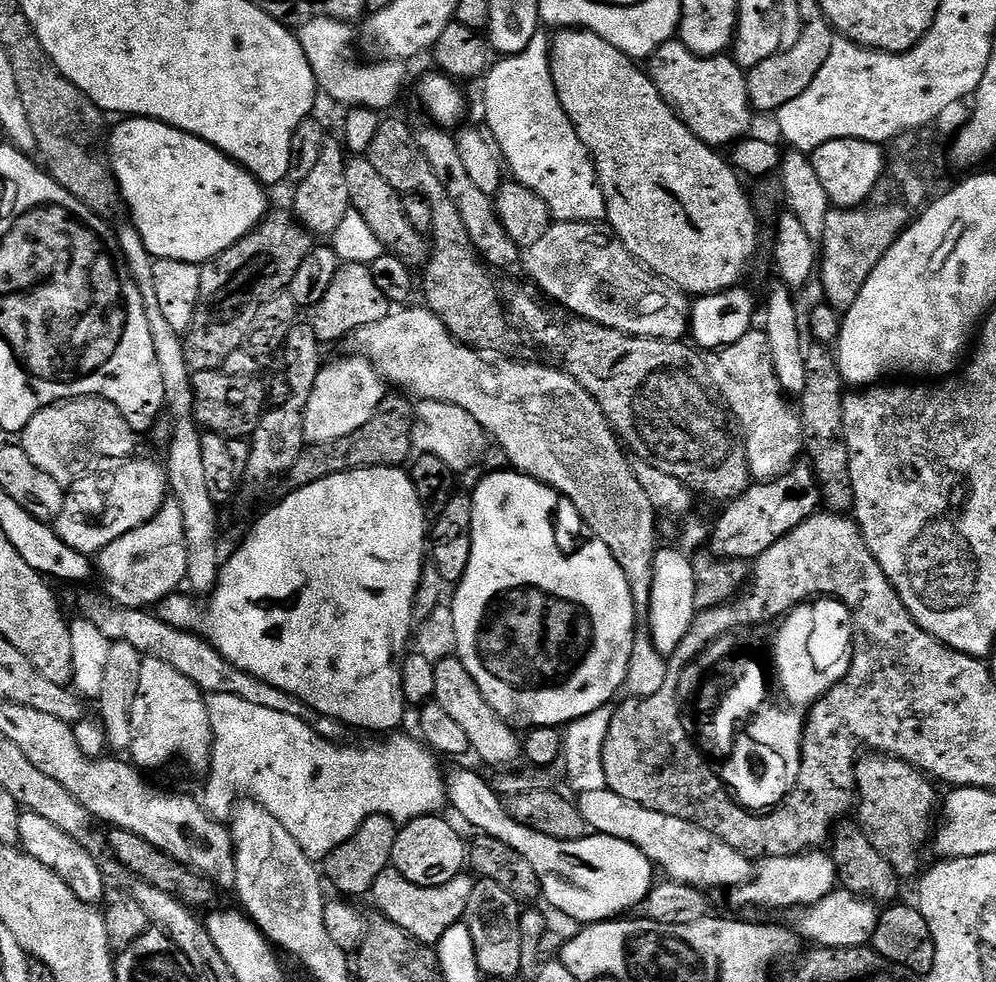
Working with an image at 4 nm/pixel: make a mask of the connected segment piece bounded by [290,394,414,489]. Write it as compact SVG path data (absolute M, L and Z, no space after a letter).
M385 395L378 410L370 418L370 422L354 430L354 434L346 434L346 438L338 438L334 442L308 444L304 453L298 458L298 462L292 467L291 487L297 489L310 486L314 482L322 482L322 478L330 478L334 474L342 474L350 470L398 468L407 465L414 452L412 447L413 415L414 404L407 395Z

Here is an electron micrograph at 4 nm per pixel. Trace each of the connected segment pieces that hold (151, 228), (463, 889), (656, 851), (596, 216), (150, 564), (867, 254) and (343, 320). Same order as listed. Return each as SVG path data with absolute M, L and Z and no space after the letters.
M144 116L124 118L119 122L121 124L113 132L111 129L107 133L106 159L111 167L112 176L116 179L116 185L120 188L120 197L124 200L127 211L129 213L132 211L130 223L138 230L146 250L156 260L177 260L178 262L203 265L205 260L212 260L218 254L222 254L222 250L234 246L234 242L238 242L251 228L255 228L268 215L270 205L268 205L267 198L264 197L265 185L261 184L255 176L251 176L243 166L237 164L226 154L222 154L222 150L210 146L210 142L186 134L169 124L163 124L160 120L147 120Z
M390 866L382 870L382 874L378 874L370 893L370 900L376 903L376 908L380 911L377 913L383 919L406 930L406 934L410 934L419 944L435 946L439 944L442 934L450 930L450 926L463 921L473 883L471 875L461 874L442 886L418 886L402 878L402 874L398 874L398 870Z
M608 787L579 794L578 807L593 833L622 838L622 842L638 846L638 850L642 850L642 854L646 854L646 858L659 871L661 868L668 875L665 877L669 881L688 884L691 888L701 890L732 890L748 883L754 875L754 866L749 857L726 846L726 842L722 842L714 834L682 818L646 810L646 806L638 806L638 802L626 802L626 798L618 798L618 794L614 794Z
M547 31L534 34L530 46L513 56L497 59L483 77L484 116L488 119L487 131L506 165L514 175L515 183L526 186L546 202L553 221L566 224L590 224L600 222L608 215L608 207L600 189L600 177L592 163L582 138L574 130L562 102L558 102L558 90L554 90L552 77L552 42Z
M169 498L164 501L154 518L150 518L145 524L137 524L129 527L117 540L110 542L95 557L94 564L104 579L103 591L113 604L121 604L127 608L151 609L177 591L179 584L183 585L188 578L188 555L186 554L186 525L182 522L182 510L176 499Z
M865 202L858 208L833 207L826 214L826 230L818 241L818 280L820 276L820 288L824 291L823 299L837 310L847 310L854 306L858 294L862 294L862 286L866 286L866 278L874 274L874 266L878 266L880 259L888 253L890 246L908 227L914 216L914 212L904 204L872 203Z
M341 263L338 274L334 274L334 282L330 282L330 290L326 290L322 302L311 309L310 323L321 345L328 346L335 340L344 340L347 336L349 339L359 328L382 322L382 318L386 318L393 308L386 294L382 294L382 289L374 283L374 274L369 265Z

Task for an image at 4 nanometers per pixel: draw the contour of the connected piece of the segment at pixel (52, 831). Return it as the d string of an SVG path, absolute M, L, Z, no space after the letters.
M27 810L21 811L18 830L19 847L28 855L38 858L42 866L54 870L54 874L58 874L58 878L62 878L62 882L66 882L66 886L70 886L70 890L74 890L74 894L82 898L82 902L99 905L105 899L106 885L104 886L104 872L100 869L101 861L78 846L78 842L74 842L74 838L70 838L66 830L58 830L58 826L54 826L54 822L49 822L47 818L42 818L42 814Z

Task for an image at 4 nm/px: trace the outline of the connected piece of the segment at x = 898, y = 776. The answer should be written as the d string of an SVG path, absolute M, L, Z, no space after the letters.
M864 754L856 761L856 795L858 797L858 812L860 808L860 820L858 827L870 838L871 846L874 846L887 862L897 872L898 877L907 880L917 877L921 871L923 840L933 835L934 820L932 815L938 812L938 796L933 781L925 776L919 768L908 764L904 760L898 760L895 756L887 754Z

